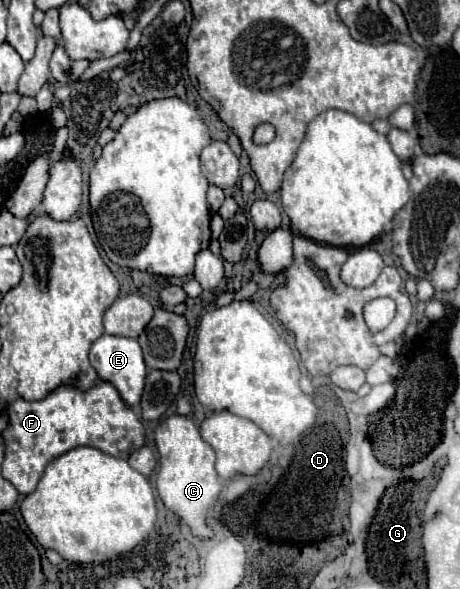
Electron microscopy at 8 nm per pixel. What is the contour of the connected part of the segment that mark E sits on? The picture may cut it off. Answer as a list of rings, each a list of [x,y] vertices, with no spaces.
[[[102,334],[90,348],[90,364],[96,368],[100,380],[116,386],[116,390],[120,392],[122,400],[128,406],[134,406],[140,402],[142,390],[144,390],[144,380],[146,380],[146,366],[144,366],[142,350],[140,350],[140,344],[136,338]]]

